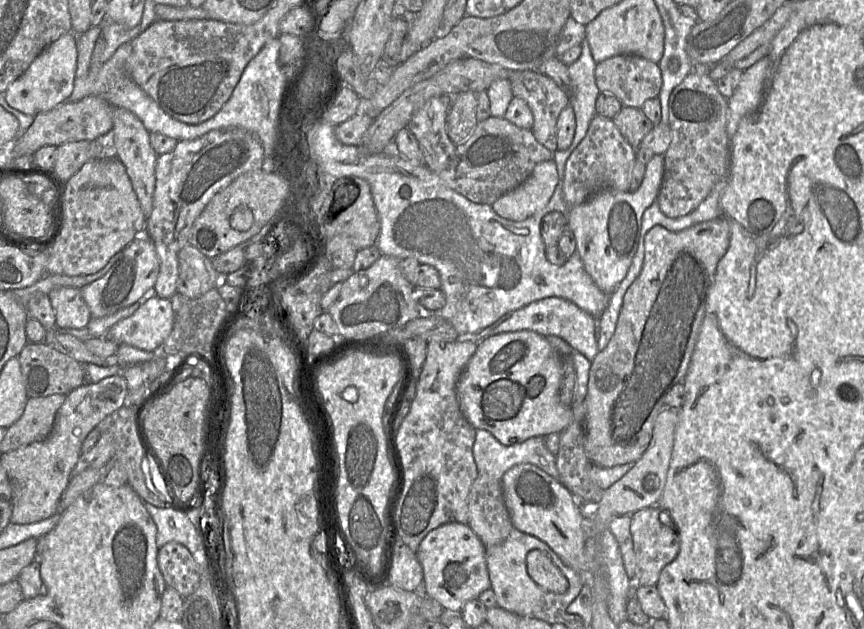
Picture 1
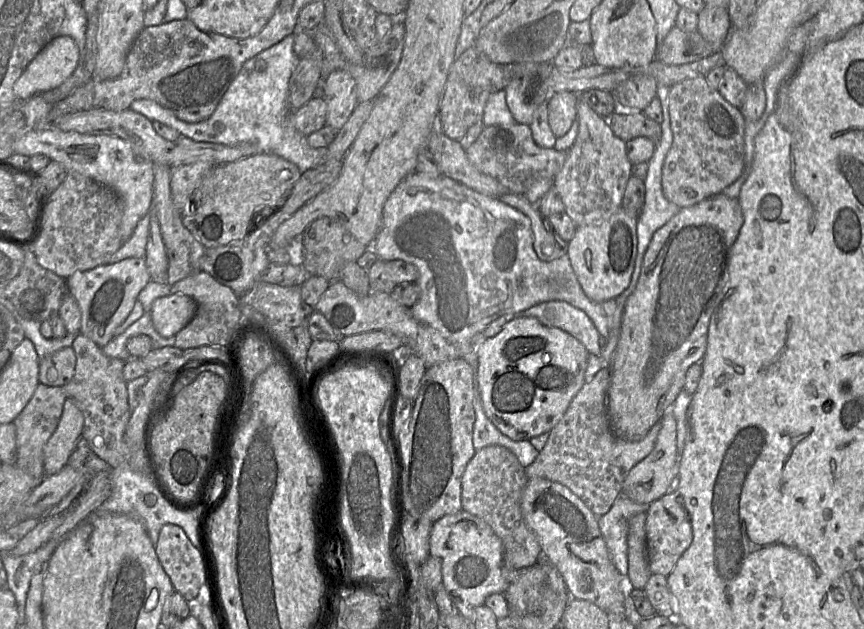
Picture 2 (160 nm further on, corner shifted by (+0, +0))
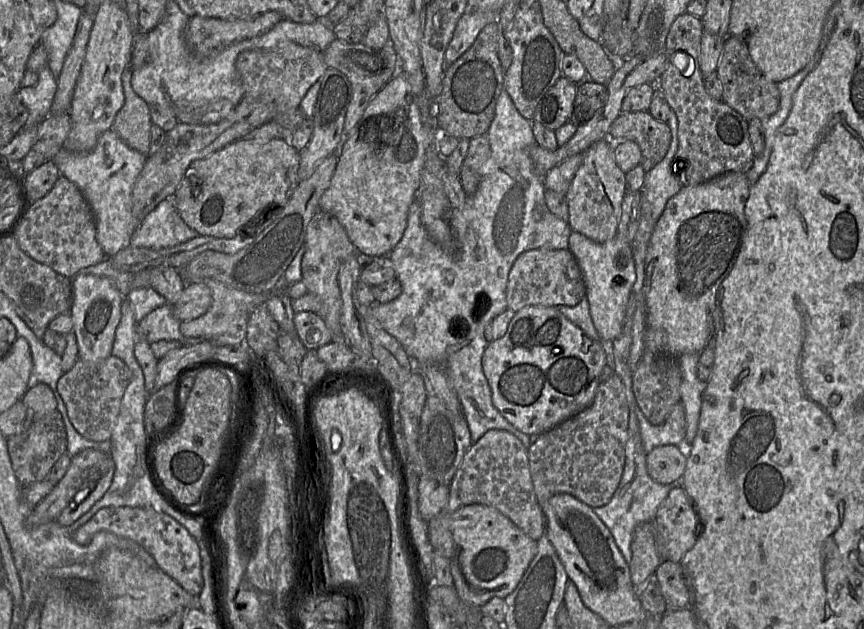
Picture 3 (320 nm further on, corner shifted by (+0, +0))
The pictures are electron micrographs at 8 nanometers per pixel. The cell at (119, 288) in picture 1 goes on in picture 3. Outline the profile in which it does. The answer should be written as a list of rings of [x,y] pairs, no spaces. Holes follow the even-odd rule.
[[[77,274],[72,280],[72,305],[70,315],[78,344],[78,358],[99,363],[112,352],[115,332],[121,320],[124,297],[112,281],[93,274]]]

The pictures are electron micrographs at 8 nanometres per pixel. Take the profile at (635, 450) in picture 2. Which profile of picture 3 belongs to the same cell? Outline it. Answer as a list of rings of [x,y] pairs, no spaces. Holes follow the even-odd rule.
[[[682,403],[672,409],[671,414],[661,425],[652,425],[637,407],[642,445],[646,453],[661,445],[675,445],[679,448],[686,436],[686,418]]]

